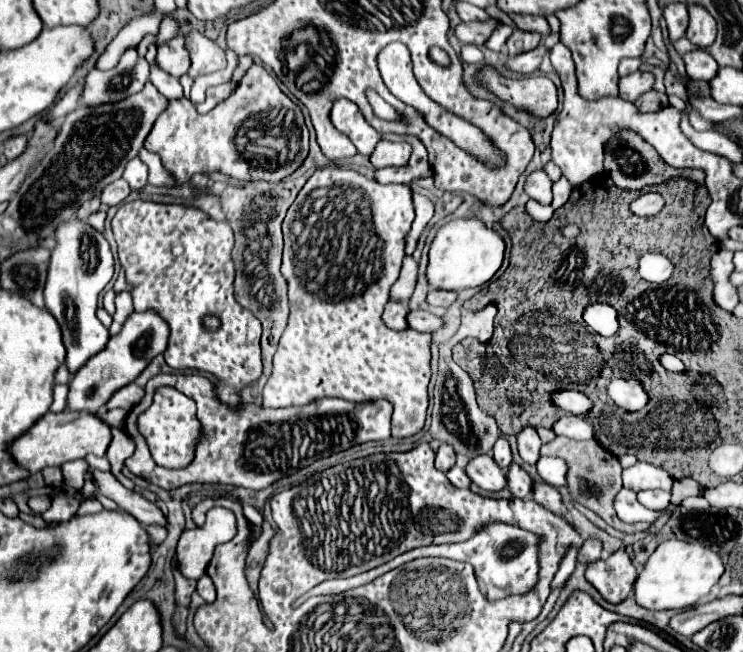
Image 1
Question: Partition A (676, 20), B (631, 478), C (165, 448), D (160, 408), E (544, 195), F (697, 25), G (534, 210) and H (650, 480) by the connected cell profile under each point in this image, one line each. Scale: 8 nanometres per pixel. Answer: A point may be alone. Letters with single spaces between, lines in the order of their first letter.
A
B H
C D
E
F
G

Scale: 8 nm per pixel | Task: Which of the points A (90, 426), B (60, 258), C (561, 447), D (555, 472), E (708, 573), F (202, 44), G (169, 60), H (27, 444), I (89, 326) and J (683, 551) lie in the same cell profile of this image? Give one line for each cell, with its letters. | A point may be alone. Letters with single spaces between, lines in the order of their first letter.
A H
B I
C
D
E J
F
G

